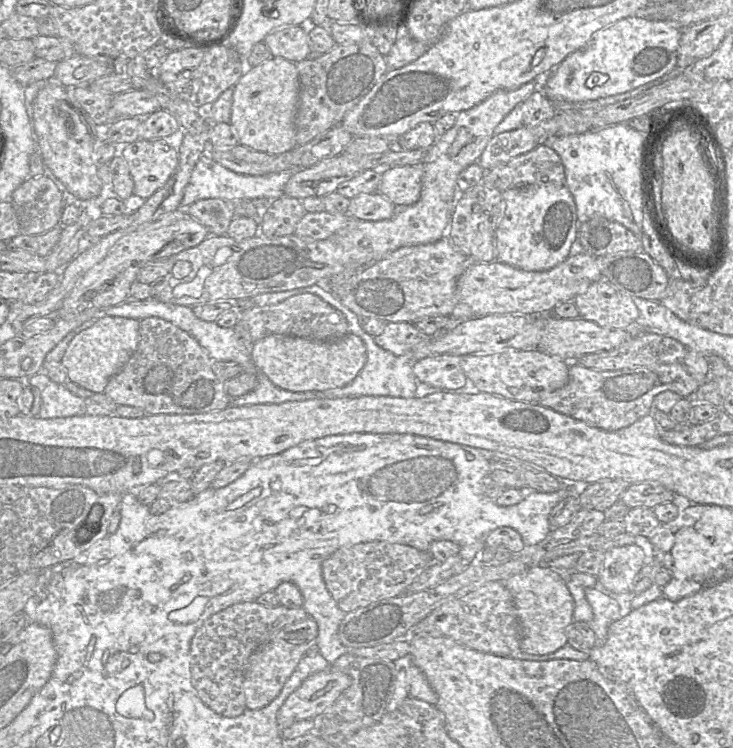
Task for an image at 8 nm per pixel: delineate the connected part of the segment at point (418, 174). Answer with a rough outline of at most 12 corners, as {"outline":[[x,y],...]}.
{"outline":[[422,165],[382,170],[378,192],[396,207],[416,203]]}

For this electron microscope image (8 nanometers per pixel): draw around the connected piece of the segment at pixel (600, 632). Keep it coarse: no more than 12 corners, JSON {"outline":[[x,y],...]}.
{"outline":[[584,588],[593,610],[595,647],[606,641],[609,626],[621,618],[613,598]]}

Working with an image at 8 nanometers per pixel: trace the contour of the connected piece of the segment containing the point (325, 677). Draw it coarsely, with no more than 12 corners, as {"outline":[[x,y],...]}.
{"outline":[[330,666],[309,676],[279,709],[281,732],[320,716],[350,684]]}

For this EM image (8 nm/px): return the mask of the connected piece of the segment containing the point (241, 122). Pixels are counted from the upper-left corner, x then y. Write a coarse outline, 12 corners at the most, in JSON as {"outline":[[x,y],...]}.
{"outline":[[296,64],[246,66],[230,124],[269,154],[297,145]]}

